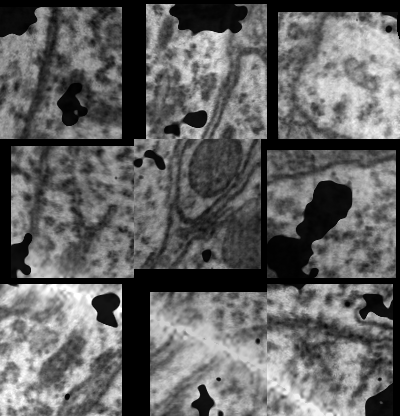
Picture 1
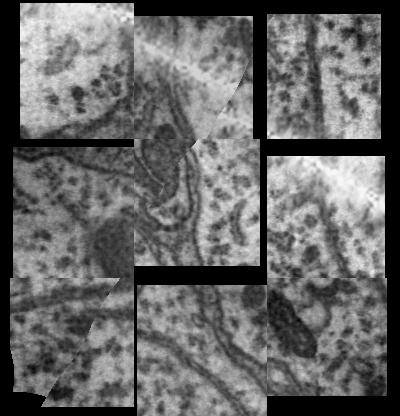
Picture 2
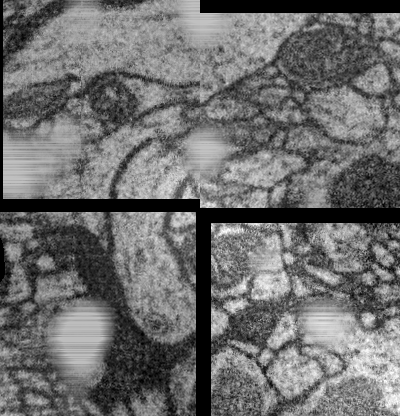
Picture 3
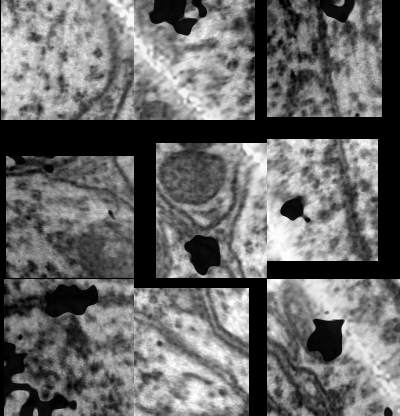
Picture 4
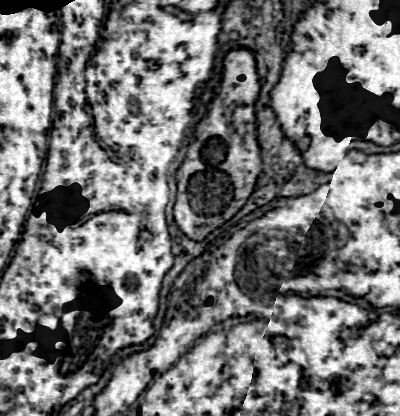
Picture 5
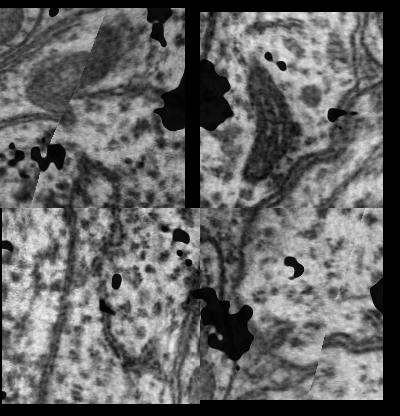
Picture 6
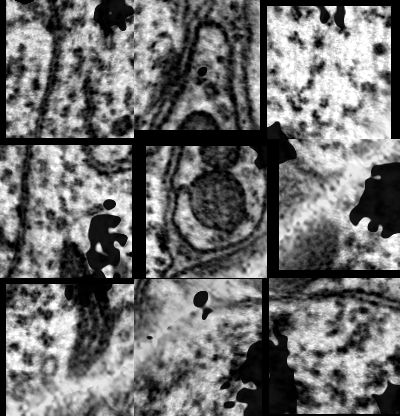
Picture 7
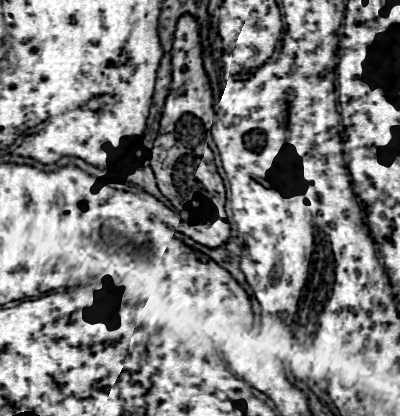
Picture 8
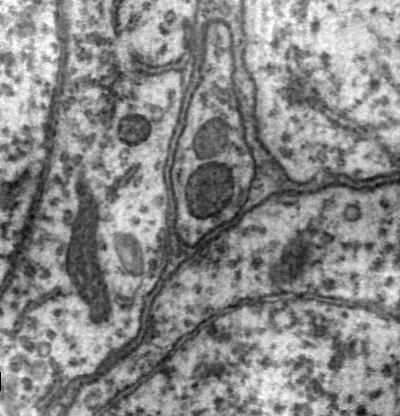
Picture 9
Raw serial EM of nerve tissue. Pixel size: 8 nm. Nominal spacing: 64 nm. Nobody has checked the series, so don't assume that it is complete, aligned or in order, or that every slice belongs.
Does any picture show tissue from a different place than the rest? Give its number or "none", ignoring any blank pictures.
3

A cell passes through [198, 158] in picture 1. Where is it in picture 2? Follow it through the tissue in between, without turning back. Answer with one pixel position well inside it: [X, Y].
[168, 143]

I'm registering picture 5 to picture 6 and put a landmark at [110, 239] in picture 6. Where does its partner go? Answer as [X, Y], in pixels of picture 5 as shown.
[97, 51]

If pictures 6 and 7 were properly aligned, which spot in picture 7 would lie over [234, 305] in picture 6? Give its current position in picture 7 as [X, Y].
[249, 99]

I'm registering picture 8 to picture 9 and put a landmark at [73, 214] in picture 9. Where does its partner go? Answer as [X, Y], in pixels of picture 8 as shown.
[328, 223]

